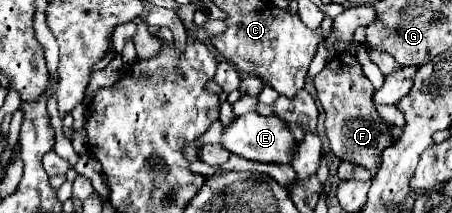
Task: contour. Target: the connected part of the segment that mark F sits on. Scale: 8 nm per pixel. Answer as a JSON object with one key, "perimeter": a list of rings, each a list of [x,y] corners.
{"perimeter":[[[341,54],[339,58],[327,62],[327,66],[313,78],[313,82],[317,98],[325,110],[325,132],[331,144],[331,152],[341,162],[367,168],[371,176],[375,176],[375,172],[379,170],[383,148],[395,144],[395,138],[389,132],[391,124],[387,122],[385,132],[385,122],[379,118],[375,106],[371,104],[373,84],[369,82],[369,78],[365,78],[357,58],[351,54]]]}

